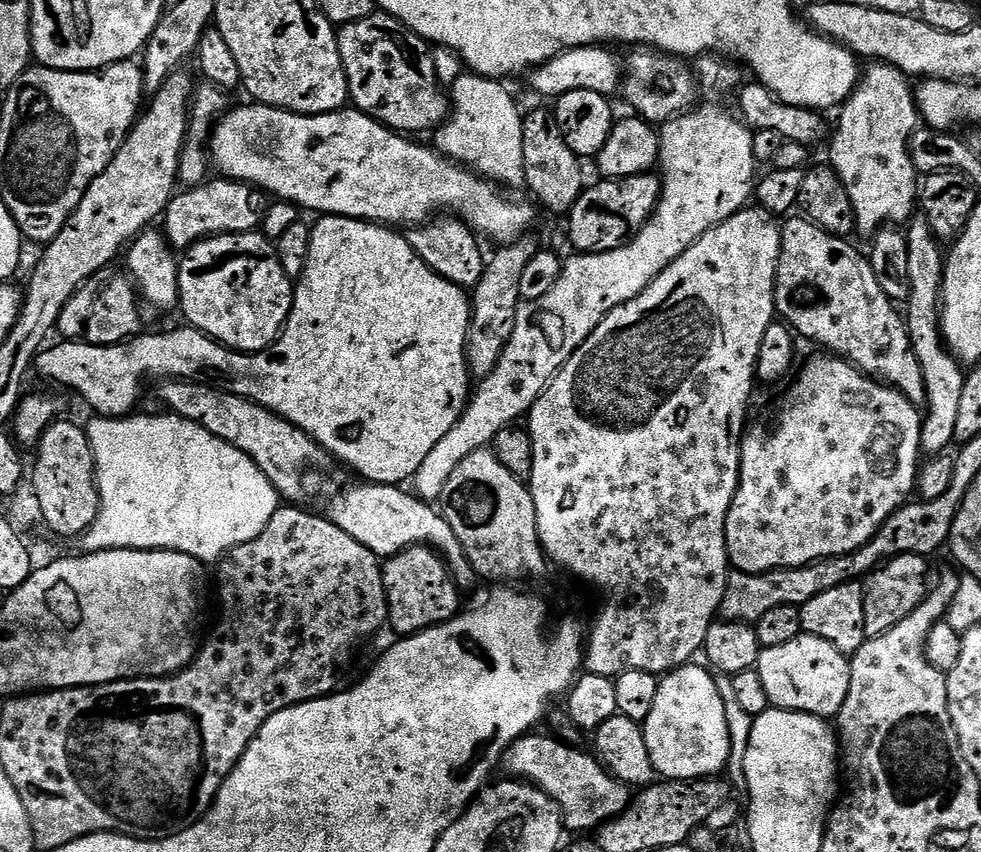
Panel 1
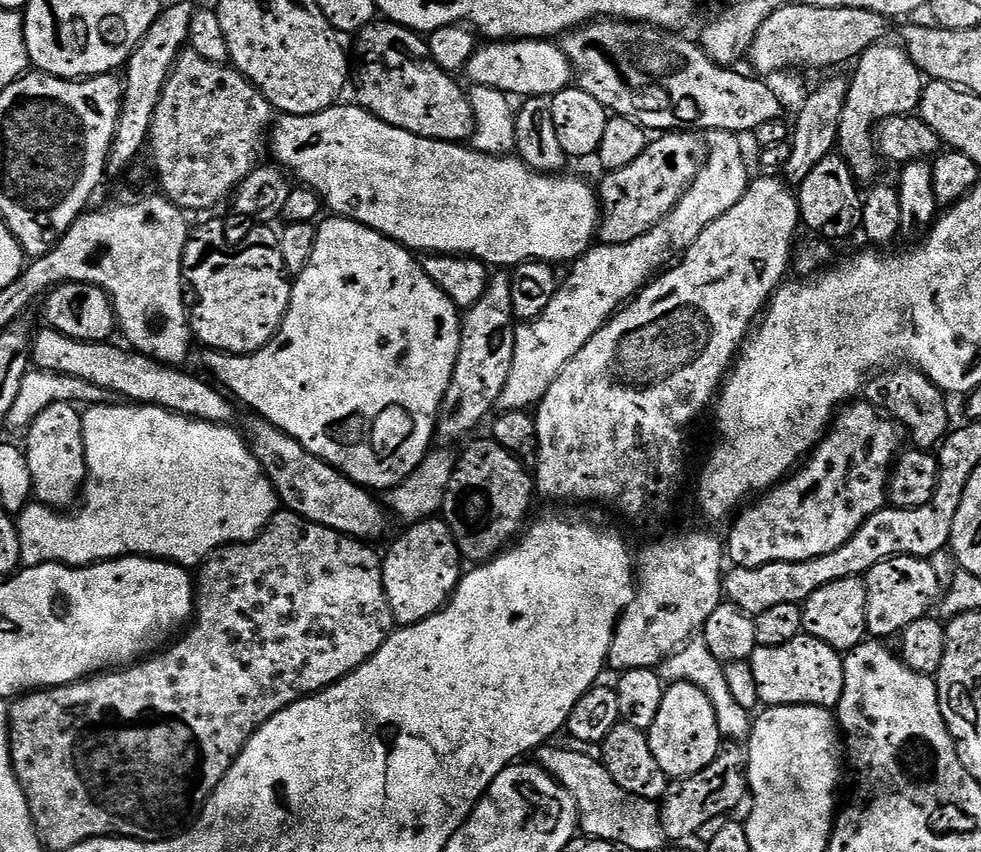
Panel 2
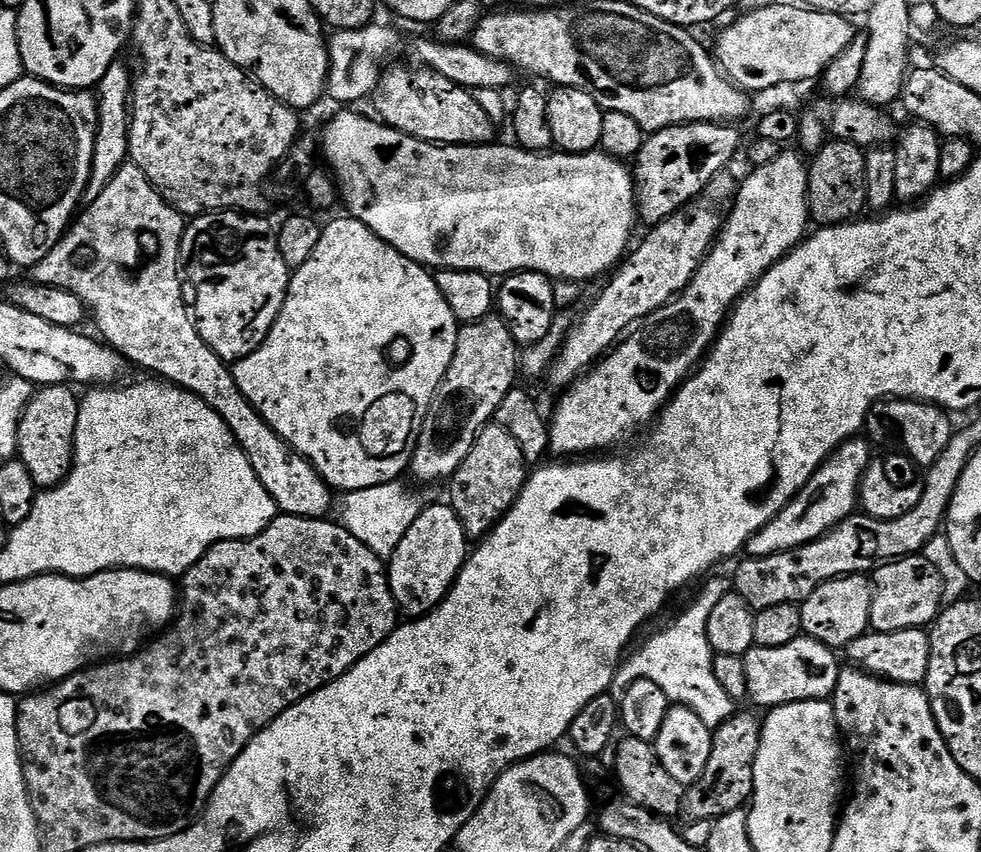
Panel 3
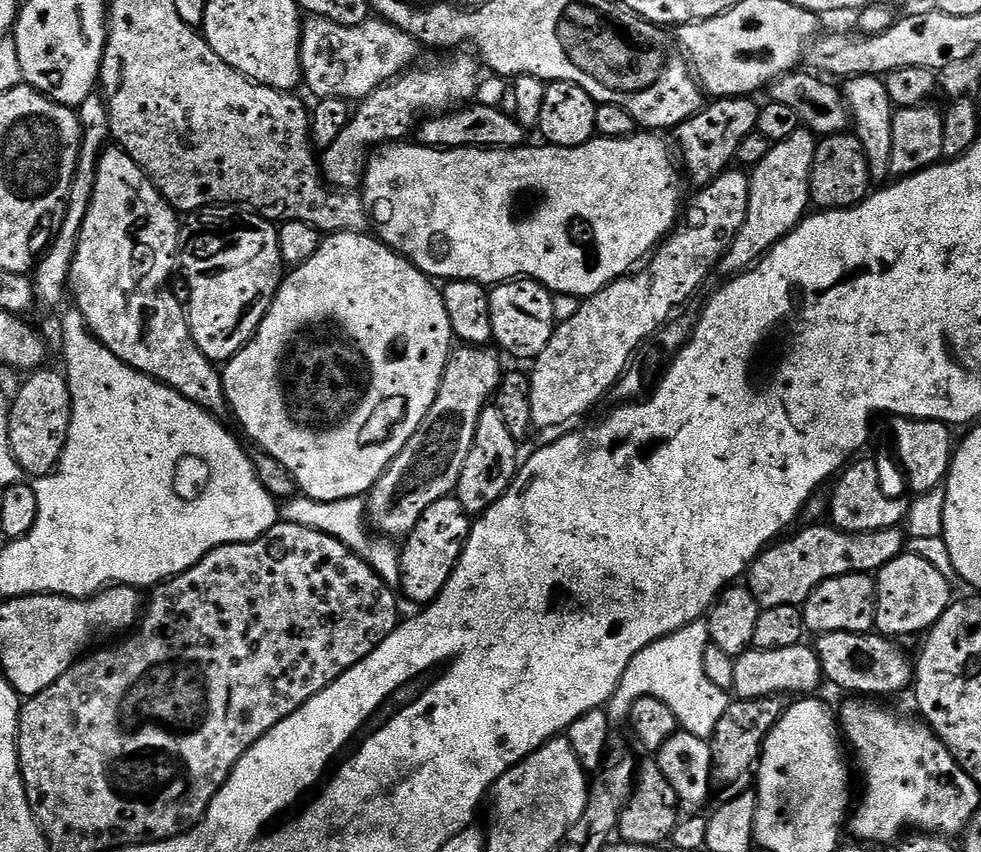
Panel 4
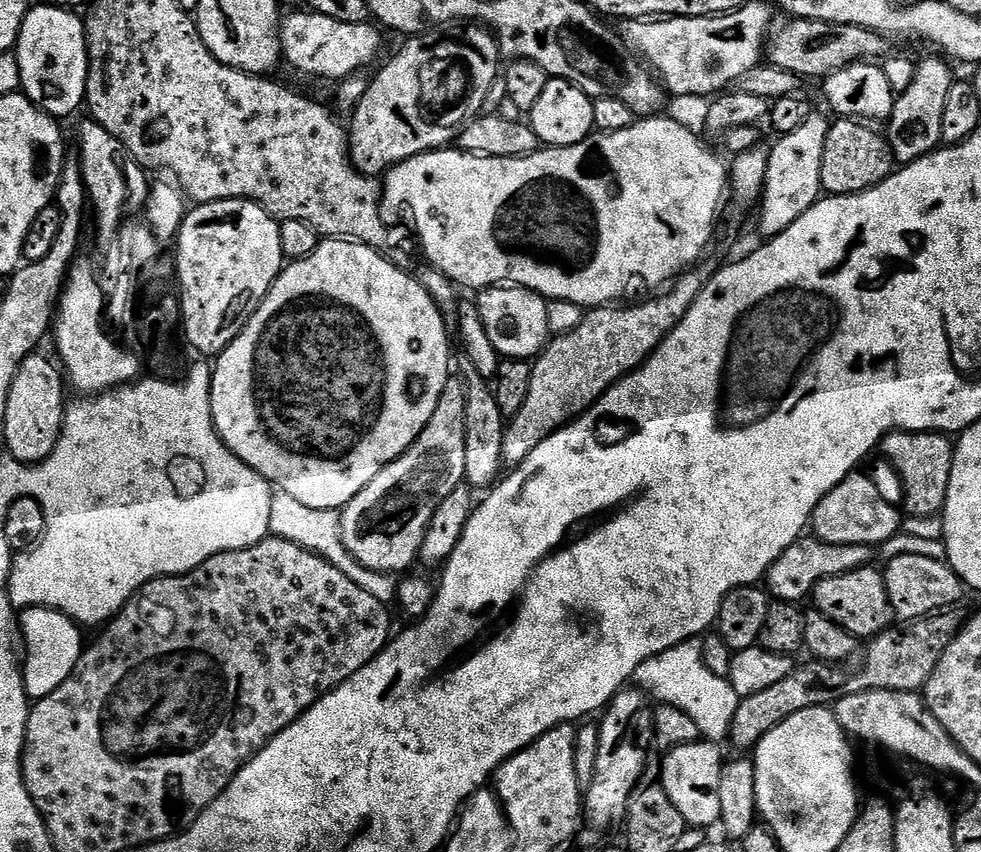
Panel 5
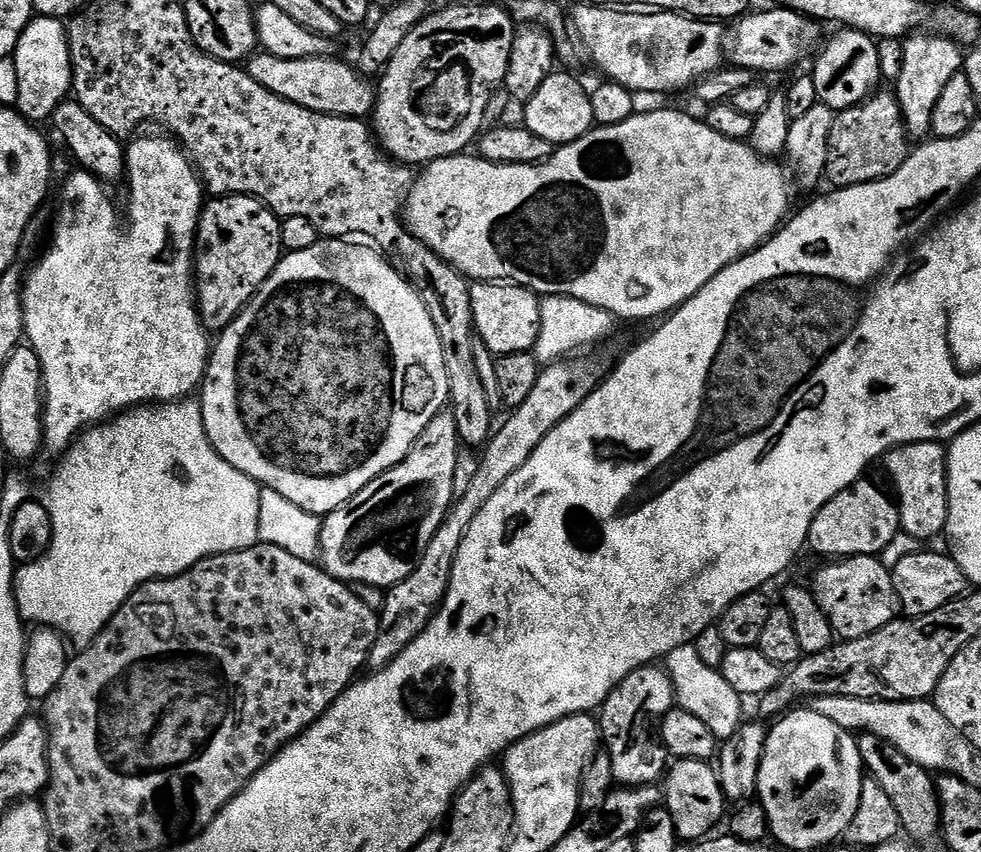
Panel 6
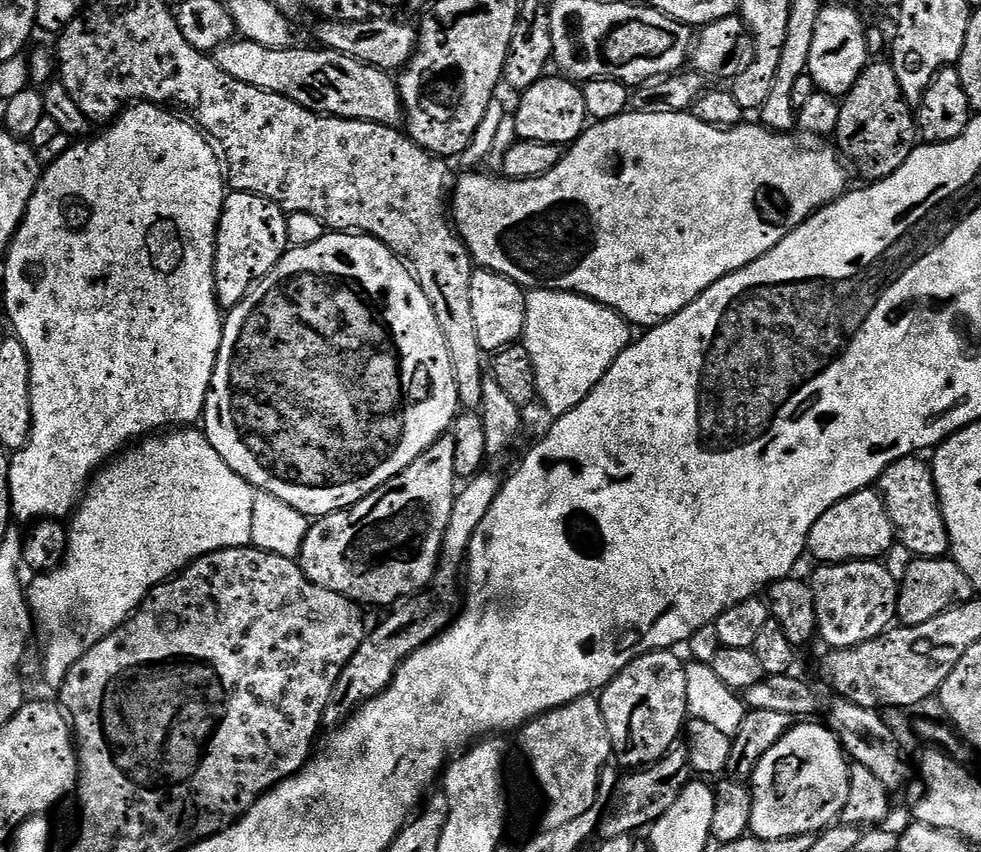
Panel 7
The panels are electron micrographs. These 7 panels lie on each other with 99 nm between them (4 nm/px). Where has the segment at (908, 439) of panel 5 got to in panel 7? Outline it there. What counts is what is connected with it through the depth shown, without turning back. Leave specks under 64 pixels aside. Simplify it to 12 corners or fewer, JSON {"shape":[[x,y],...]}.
{"shape":[[898,458],[878,491],[905,553],[949,555],[931,463]]}

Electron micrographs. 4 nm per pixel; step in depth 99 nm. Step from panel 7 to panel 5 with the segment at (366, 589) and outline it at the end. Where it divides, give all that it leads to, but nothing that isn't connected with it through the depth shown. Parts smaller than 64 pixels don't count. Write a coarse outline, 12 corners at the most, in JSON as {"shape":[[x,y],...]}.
{"shape":[[444,387],[418,438],[340,512],[340,542],[404,574],[465,483],[466,398]]}

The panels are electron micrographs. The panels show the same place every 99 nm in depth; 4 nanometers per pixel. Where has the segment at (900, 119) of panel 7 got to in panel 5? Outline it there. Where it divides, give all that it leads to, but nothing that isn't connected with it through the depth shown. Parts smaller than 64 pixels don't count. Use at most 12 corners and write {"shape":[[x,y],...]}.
{"shape":[[856,118],[829,127],[820,186],[857,196],[894,171],[883,131]]}

